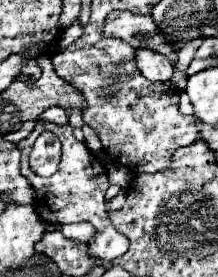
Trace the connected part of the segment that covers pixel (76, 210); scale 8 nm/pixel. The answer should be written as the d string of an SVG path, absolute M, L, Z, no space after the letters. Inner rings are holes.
M38 120L34 132L18 142L18 148L22 152L22 174L26 176L26 180L32 184L34 192L36 192L36 200L34 200L34 210L38 212L38 216L44 222L50 224L74 224L74 222L90 222L94 226L94 238L92 238L92 248L88 248L88 256L94 260L114 260L118 256L122 256L128 250L128 238L124 234L118 234L118 230L112 226L108 214L106 214L106 206L104 206L104 194L108 190L108 176L104 166L100 164L98 158L94 158L94 154L86 148L84 142L78 142L72 136L72 126L58 126L52 122L44 122ZM50 130L52 134L56 134L62 142L62 158L60 158L60 172L56 172L50 178L40 178L34 172L30 172L28 166L28 154L32 150L32 144L36 142L36 138Z

